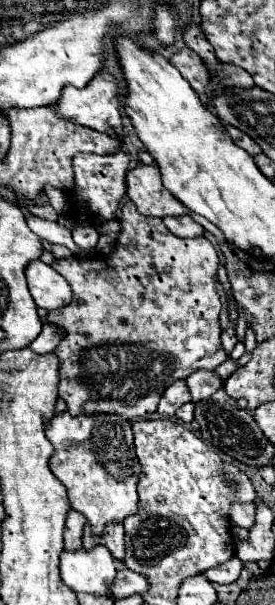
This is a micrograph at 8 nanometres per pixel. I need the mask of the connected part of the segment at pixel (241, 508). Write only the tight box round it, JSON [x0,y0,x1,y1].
[231,503,255,529]

